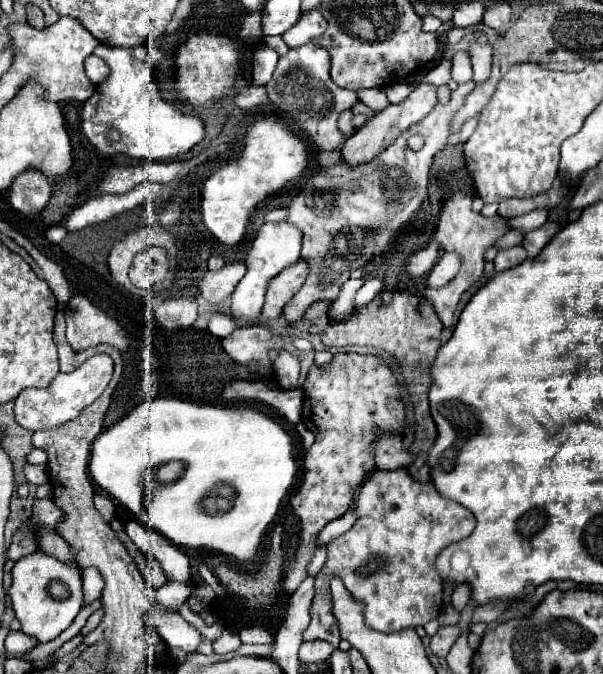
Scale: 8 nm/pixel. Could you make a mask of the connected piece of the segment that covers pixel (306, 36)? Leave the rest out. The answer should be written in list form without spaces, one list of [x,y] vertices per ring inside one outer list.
[[[312,9],[308,13],[302,13],[298,23],[282,35],[282,39],[288,43],[288,47],[298,47],[304,43],[310,43],[314,37],[322,35],[326,31],[326,19],[318,9]]]

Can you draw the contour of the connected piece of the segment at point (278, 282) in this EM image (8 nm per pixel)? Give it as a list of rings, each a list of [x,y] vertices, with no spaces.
[[[298,261],[298,263],[290,265],[286,271],[278,273],[274,277],[274,281],[268,283],[264,309],[262,309],[260,315],[262,325],[268,325],[268,323],[272,323],[274,319],[278,319],[282,315],[282,307],[286,305],[286,301],[290,297],[294,297],[300,291],[300,287],[306,279],[306,273],[308,273],[306,263]]]

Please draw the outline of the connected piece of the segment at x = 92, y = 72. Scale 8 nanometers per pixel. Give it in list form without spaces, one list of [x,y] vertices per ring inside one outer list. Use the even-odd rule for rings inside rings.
[[[90,55],[88,59],[86,59],[86,63],[84,63],[84,67],[86,67],[86,73],[88,73],[88,77],[90,77],[90,81],[94,81],[96,85],[100,83],[100,81],[104,81],[106,77],[108,77],[108,65],[100,59],[100,57],[96,57],[96,55]]]

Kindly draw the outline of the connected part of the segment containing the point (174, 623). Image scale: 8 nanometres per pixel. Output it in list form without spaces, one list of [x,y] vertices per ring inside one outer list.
[[[158,603],[150,607],[150,613],[146,615],[148,625],[156,629],[156,633],[162,637],[162,641],[168,647],[180,647],[184,651],[196,651],[200,647],[200,641],[204,639],[196,627],[192,627],[188,621],[184,621],[178,613],[166,613],[158,609]]]

